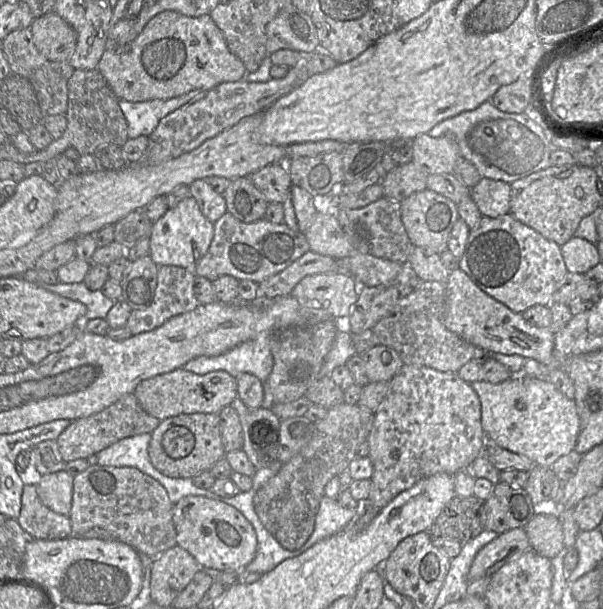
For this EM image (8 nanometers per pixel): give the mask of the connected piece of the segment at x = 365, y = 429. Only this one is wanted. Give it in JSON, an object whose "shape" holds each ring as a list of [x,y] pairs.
{"shape":[[[344,402],[328,408],[326,417],[316,422],[313,438],[256,492],[253,499],[255,512],[265,529],[283,548],[294,551],[310,539],[315,530],[316,515],[326,484],[347,470],[351,461],[357,457],[358,448],[367,440],[373,421],[374,412],[358,404]]]}

